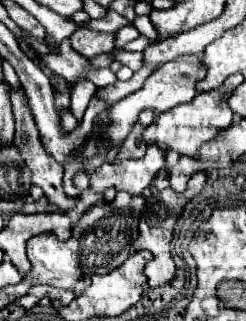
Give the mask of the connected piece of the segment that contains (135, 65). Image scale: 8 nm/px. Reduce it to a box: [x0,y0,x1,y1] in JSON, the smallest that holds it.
[117,51,143,71]

